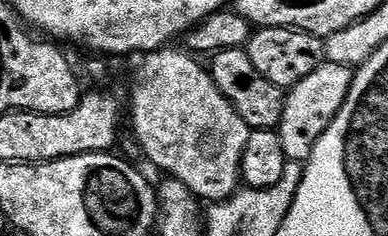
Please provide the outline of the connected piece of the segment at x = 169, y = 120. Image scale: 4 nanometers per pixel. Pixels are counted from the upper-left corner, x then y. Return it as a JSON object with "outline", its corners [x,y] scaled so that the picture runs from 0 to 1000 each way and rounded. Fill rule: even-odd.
{"outline":[[[446,212],[389,216],[351,254],[353,288],[343,301],[343,555],[353,568],[348,602],[366,661],[374,653],[410,720],[425,725],[415,733],[472,767],[472,784],[482,784],[482,801],[492,801],[510,847],[539,843],[541,864],[564,860],[595,839],[624,788],[626,631],[637,631],[637,581],[647,547],[631,525],[606,445],[595,445],[595,428],[585,428],[585,411],[564,394],[536,297],[526,280],[515,284],[508,271],[515,263],[495,229],[474,212]]]}

